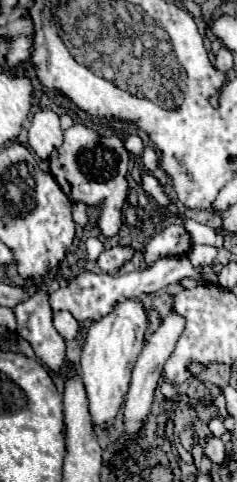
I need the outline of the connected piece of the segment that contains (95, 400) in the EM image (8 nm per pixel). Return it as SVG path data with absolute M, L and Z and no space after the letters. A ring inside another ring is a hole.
M133 298L133 300L119 302L113 308L113 312L93 322L87 332L83 354L81 354L81 370L83 370L83 384L89 398L89 412L93 424L99 428L109 426L119 406L123 404L123 398L131 382L131 370L143 348L143 336L147 326L149 326L149 316L145 312L145 306L141 300Z

